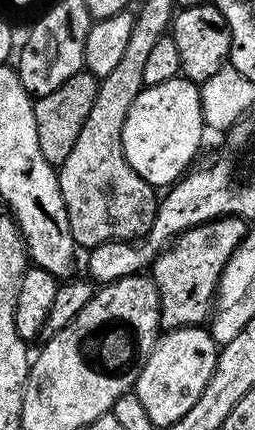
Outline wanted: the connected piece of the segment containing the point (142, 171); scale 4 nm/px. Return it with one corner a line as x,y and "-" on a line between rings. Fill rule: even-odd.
181,76
166,80
166,84
145,86
134,104
130,104
130,116
126,116
126,124
122,128
122,148
130,168
134,168
134,172
138,172
142,180
146,180
153,188
168,188
179,182
189,167
197,161
196,153
200,150
200,141
204,134
206,135
206,127
200,103
200,87

